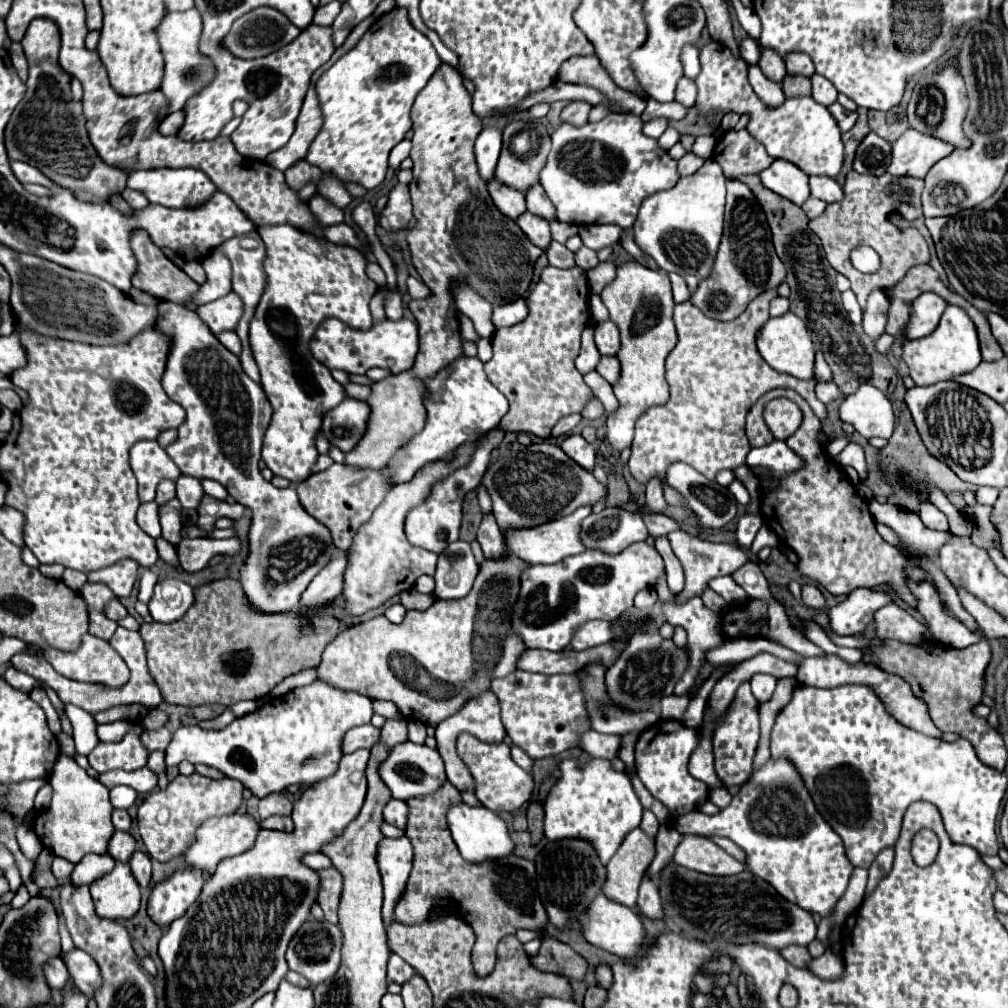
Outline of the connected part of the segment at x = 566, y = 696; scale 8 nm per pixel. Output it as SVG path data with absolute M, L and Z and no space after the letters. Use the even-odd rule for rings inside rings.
M514 671L508 677L492 681L490 689L500 701L506 733L532 759L556 755L576 747L580 735L590 729L588 713L584 709L584 695L576 675L538 675Z

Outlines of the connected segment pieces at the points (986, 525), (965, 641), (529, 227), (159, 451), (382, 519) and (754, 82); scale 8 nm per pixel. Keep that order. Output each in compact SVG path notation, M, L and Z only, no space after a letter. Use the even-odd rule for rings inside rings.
M982 505L974 509L974 531L972 531L972 541L980 545L980 549L990 549L998 547L996 545L996 529L992 529L992 523L988 521L988 513L992 509L988 505Z
M908 583L914 595L918 597L918 611L926 619L926 627L936 637L940 643L954 647L954 649L964 649L984 635L980 631L972 633L968 631L950 611L946 611L936 587L932 583Z
M526 211L526 213L522 213L522 215L516 219L516 223L524 229L524 233L528 235L528 239L530 239L534 245L540 245L542 249L546 249L548 243L552 241L552 237L550 237L550 225L548 225L548 221L544 221L542 217L538 217L538 215Z
M138 441L130 449L130 467L138 479L140 503L154 501L156 487L162 479L176 481L182 473L176 463L156 441Z
M474 441L474 445L468 445L468 449L464 449L464 453L460 453L460 457L456 457L452 465L432 465L432 469L424 469L424 473L418 473L416 481L410 481L408 485L392 487L386 499L382 501L382 505L372 513L370 521L366 521L356 531L352 545L348 549L348 567L344 571L344 591L342 591L344 605L350 617L358 617L370 609L378 609L390 597L402 591L410 591L420 575L434 575L438 555L426 549L414 547L406 541L404 517L408 509L420 505L420 501L428 497L428 489L432 489L434 481L448 477L448 473L454 473L458 465L466 465L478 443L480 441Z
M750 65L748 67L748 81L754 89L754 93L768 105L768 107L776 107L782 105L782 101L786 99L780 85L770 81L768 77L764 77L764 73L760 71L758 65Z

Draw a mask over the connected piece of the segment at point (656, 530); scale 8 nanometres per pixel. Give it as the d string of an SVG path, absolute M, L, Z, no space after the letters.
M644 513L642 515L646 527L650 529L652 535L668 535L670 531L676 531L678 525L674 519L662 515L662 513Z

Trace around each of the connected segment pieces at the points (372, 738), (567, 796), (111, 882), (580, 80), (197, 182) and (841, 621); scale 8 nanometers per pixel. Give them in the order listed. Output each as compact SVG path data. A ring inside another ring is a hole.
M360 725L356 729L350 729L344 735L340 749L344 755L352 753L356 749L370 749L376 743L376 737L380 737L380 729L376 729L374 725Z
M568 757L560 763L560 779L548 791L544 799L544 835L550 841L582 839L588 841L606 865L610 855L620 847L626 833L636 829L642 821L642 805L632 789L632 781L626 773L614 771L608 759L590 759L584 769L578 767L578 757ZM584 811L584 817L580 817ZM574 813L574 817L572 817ZM584 829L584 833L580 833Z
M116 861L114 869L90 885L96 913L108 919L130 919L140 909L140 887L130 873L130 865Z
M576 55L564 61L558 71L558 79L564 83L592 85L618 105L624 105L624 109L628 109L632 115L642 115L642 111L646 109L646 101L636 101L636 97L628 97L628 93L622 93L620 89L616 89L616 85L612 85L612 81L608 81L608 75L604 73L604 69L600 69L600 61L596 57Z
M164 167L164 169L152 169L152 171L132 171L128 173L128 187L144 193L150 203L174 207L174 209L200 205L202 201L208 201L216 191L216 185L208 179L208 175L204 175L204 171L194 167L184 167L184 169Z
M856 589L852 595L848 595L846 601L828 611L828 629L824 631L826 635L830 631L840 637L860 633L868 625L868 621L872 621L872 613L890 601L892 599L888 593Z

